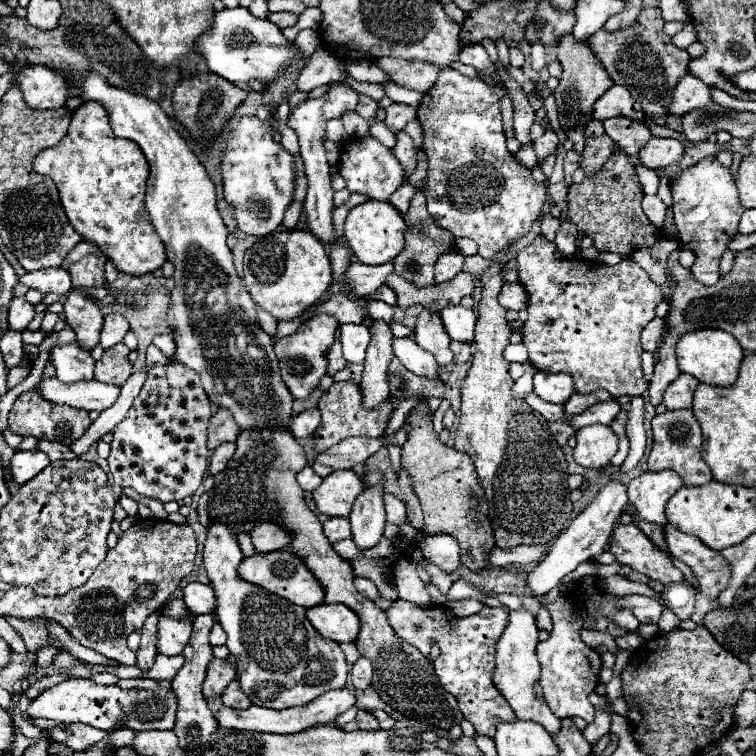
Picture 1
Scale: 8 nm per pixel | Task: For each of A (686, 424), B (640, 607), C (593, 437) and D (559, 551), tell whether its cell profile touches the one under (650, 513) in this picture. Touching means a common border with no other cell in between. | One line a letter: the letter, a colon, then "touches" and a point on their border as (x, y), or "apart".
A: touches (671, 471)
B: apart
C: apart
D: touches (627, 495)

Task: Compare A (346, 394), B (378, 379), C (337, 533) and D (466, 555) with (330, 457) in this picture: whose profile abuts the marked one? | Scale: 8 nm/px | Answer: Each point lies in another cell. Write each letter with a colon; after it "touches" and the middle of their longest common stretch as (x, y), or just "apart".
A: touches (349, 437)
B: apart
C: apart
D: touches (406, 435)

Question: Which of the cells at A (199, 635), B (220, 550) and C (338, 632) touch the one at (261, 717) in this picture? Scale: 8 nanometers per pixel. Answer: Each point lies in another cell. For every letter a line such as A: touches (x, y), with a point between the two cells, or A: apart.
A: touches (216, 720)
B: touches (300, 705)
C: apart

